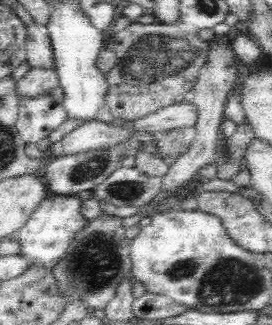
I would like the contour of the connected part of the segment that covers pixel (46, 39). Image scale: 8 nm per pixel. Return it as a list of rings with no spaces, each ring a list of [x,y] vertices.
[[[33,23],[26,26],[26,31],[26,61],[31,65],[31,69],[55,70],[54,52],[48,28]]]

